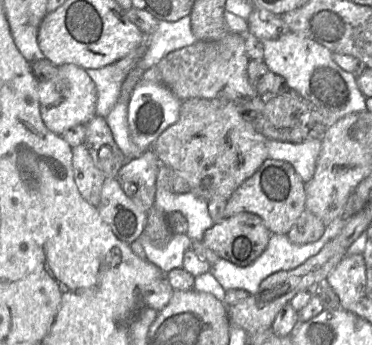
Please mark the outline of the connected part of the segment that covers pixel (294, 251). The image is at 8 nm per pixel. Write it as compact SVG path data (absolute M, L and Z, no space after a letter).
M340 216L335 221L325 225L324 233L317 241L306 244L295 244L291 242L285 234L272 233L264 252L250 265L237 266L225 259L219 258L211 267L210 272L226 291L230 289L243 289L250 295L255 294L260 283L269 275L279 271L294 269L303 264L310 257L316 255L326 243L339 234L344 223L345 221Z

